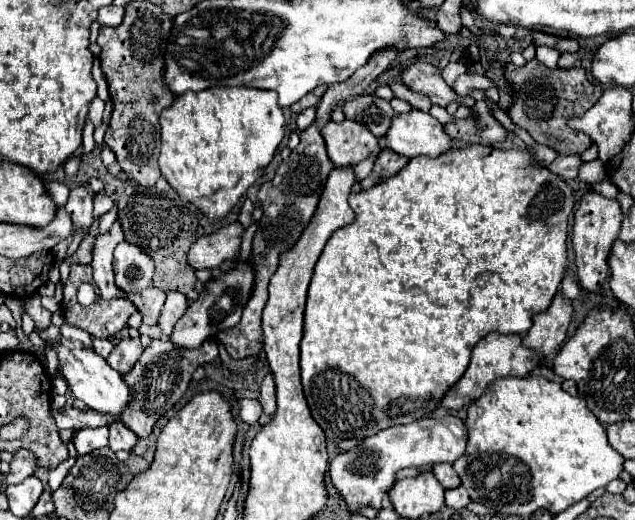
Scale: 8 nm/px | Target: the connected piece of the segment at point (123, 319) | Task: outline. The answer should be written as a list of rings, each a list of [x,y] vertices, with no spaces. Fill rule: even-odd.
[[[73,265],[71,267],[71,275],[69,281],[63,285],[63,315],[65,321],[73,327],[81,327],[85,331],[89,331],[93,337],[101,337],[101,339],[109,339],[113,335],[117,335],[123,327],[127,327],[127,321],[133,313],[137,313],[137,307],[133,305],[133,301],[129,301],[127,297],[119,297],[119,299],[97,299],[93,305],[81,305],[77,301],[77,287],[81,283],[93,283],[93,275],[91,275],[91,267],[89,265]]]

